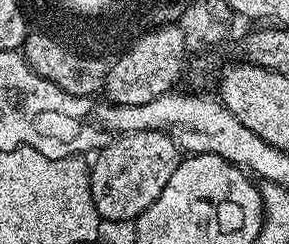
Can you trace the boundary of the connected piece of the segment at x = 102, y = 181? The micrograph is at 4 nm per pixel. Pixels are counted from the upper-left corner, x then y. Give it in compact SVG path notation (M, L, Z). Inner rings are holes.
M137 130L113 139L94 158L89 183L97 214L102 220L130 223L158 199L180 162L181 152L167 134Z

